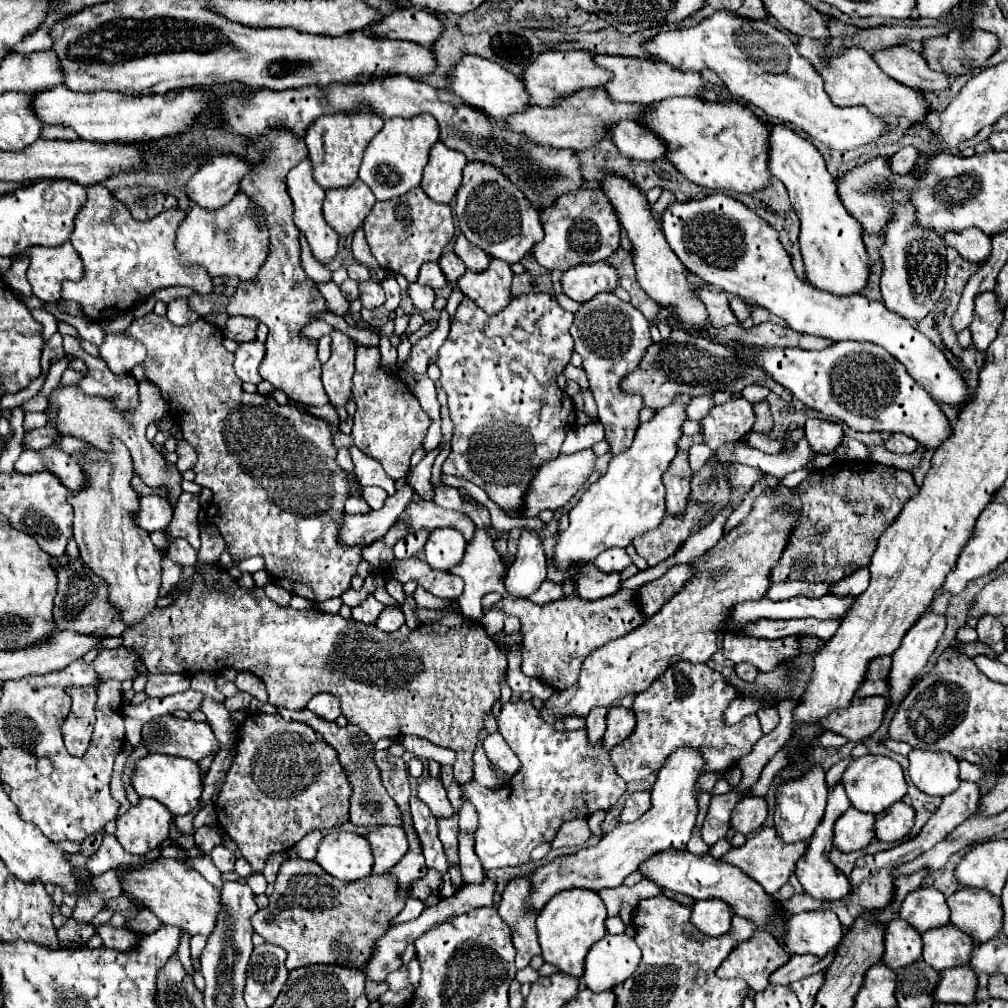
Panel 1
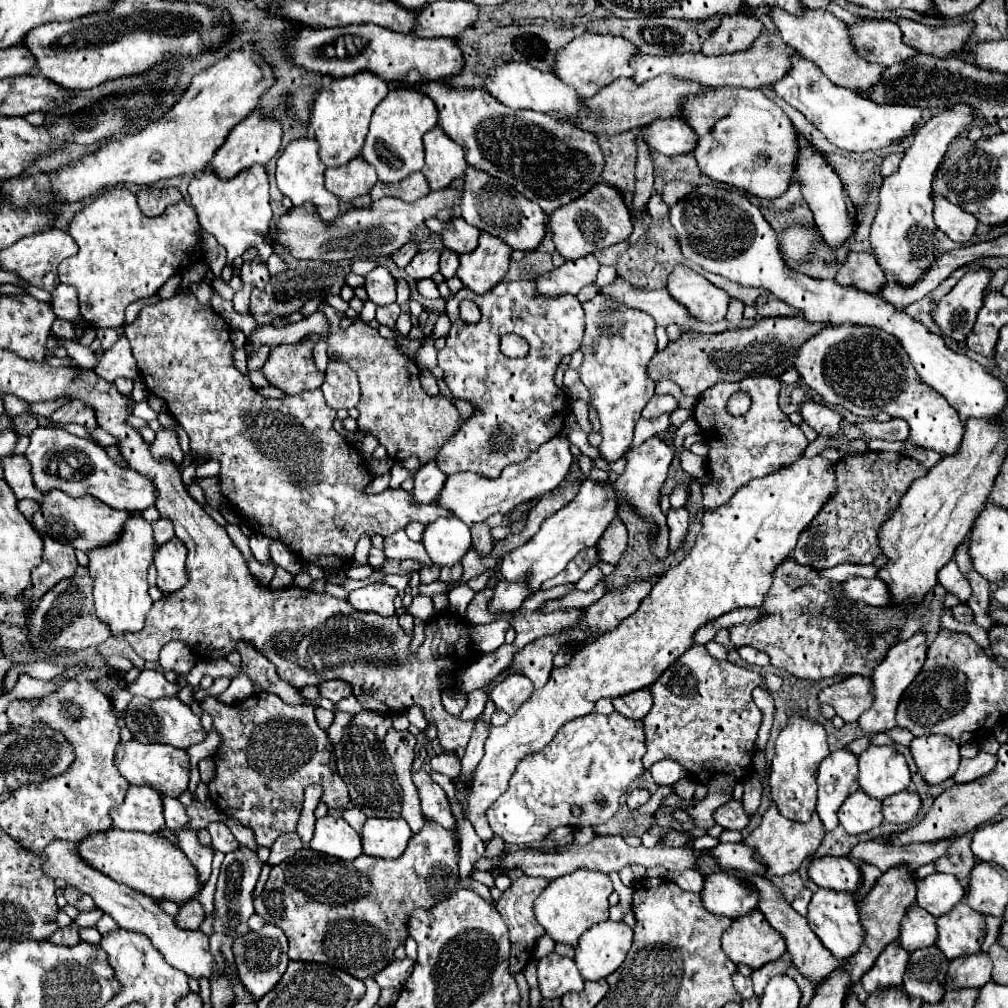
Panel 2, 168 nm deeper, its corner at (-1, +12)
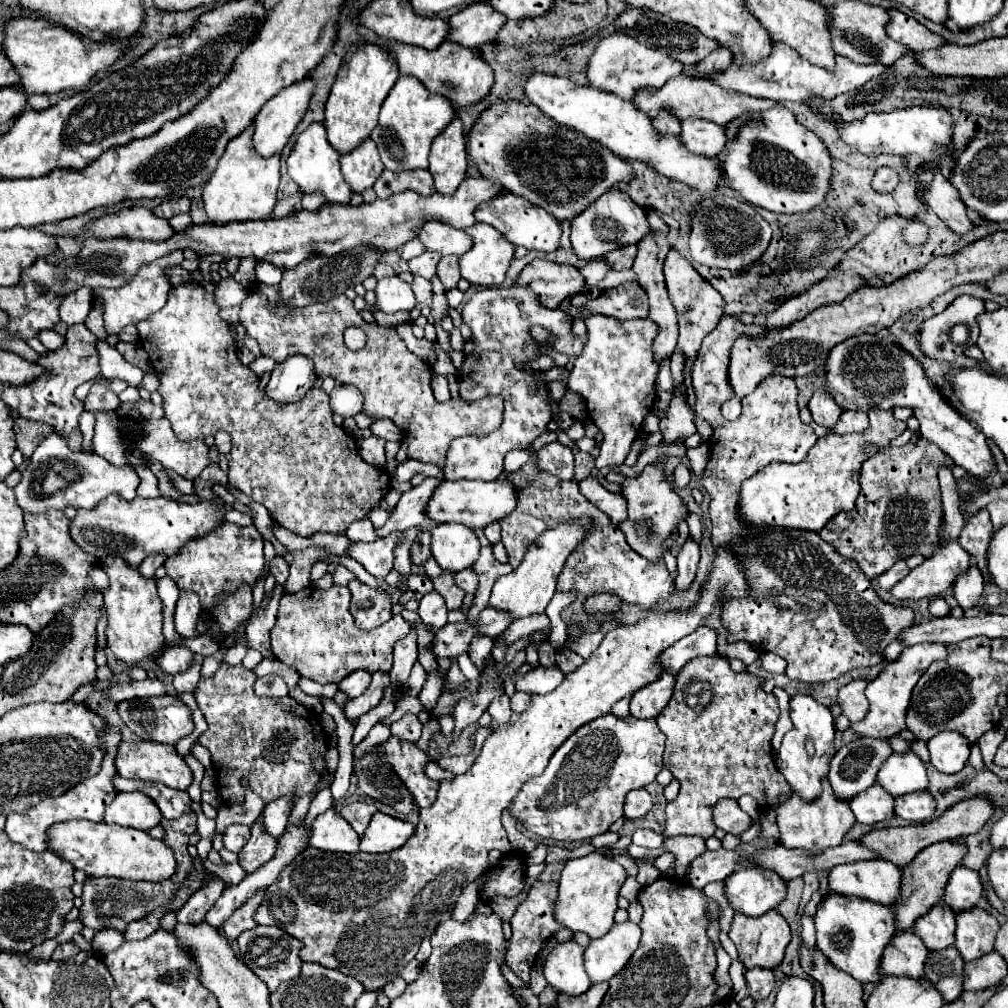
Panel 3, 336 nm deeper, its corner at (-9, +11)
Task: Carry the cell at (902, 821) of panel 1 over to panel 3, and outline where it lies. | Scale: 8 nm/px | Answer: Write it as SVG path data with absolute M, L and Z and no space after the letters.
M912 792L896 798L894 810L908 822L928 822L934 816L936 802L930 792Z

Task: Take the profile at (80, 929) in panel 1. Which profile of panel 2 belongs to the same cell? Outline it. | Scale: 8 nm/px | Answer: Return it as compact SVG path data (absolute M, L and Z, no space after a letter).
M72 923L72 925L68 925L68 927L62 927L62 929L58 929L48 941L52 941L52 943L56 943L56 945L66 945L66 947L74 947L74 945L78 945L82 939L80 939L80 935L78 935L78 931L80 931L80 927L76 925L76 923Z

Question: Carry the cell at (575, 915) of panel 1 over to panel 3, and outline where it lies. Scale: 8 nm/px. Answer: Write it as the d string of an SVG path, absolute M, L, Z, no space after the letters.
M592 852L582 858L570 858L566 868L562 870L558 886L556 920L574 932L586 932L590 938L600 938L614 924L614 912L618 908L616 898L624 880L626 870L602 852Z

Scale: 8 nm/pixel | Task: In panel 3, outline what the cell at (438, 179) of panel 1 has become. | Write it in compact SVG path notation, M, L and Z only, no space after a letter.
M454 118L446 130L434 138L430 150L430 174L436 184L436 192L450 194L466 178L466 138L460 118Z

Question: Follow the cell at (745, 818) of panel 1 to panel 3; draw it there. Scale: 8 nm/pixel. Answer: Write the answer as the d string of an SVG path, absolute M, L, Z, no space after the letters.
M724 798L718 800L712 808L712 816L714 816L714 824L718 828L722 828L728 834L736 834L740 836L744 830L750 828L750 816L746 812L742 812L742 808L738 806L736 800Z

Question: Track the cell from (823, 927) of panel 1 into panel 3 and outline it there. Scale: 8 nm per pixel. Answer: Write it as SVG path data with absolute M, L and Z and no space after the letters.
M828 894L822 898L814 914L814 926L818 950L822 950L838 970L848 972L862 984L878 982L882 978L882 952L896 932L894 912L890 908L862 898L842 898L842 894Z

